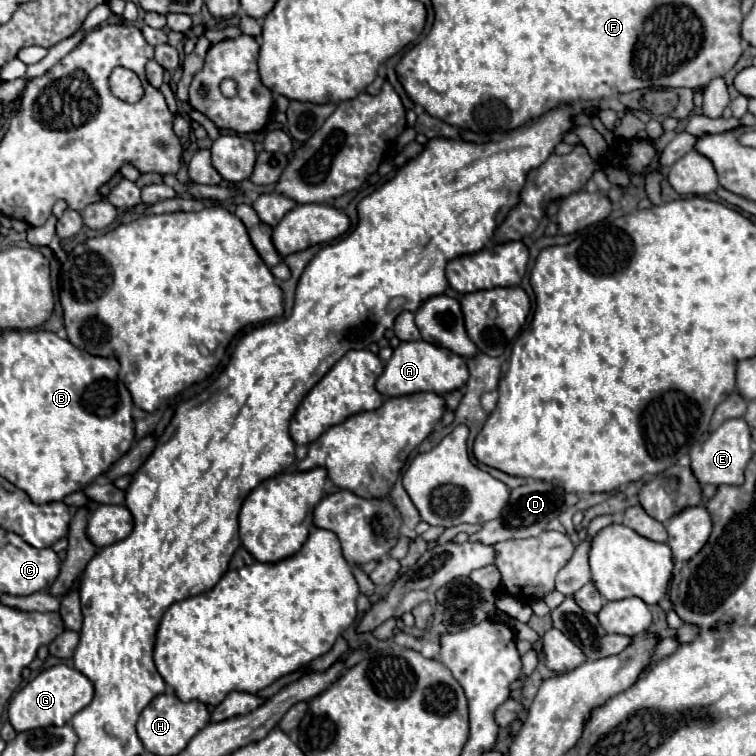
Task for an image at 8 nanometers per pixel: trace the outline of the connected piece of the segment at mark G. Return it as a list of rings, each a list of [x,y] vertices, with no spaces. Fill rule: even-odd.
[[[58,664],[48,670],[42,670],[32,682],[28,682],[12,696],[8,706],[8,720],[16,732],[34,730],[42,726],[64,726],[76,712],[90,704],[92,696],[94,686],[82,672],[66,664]]]

